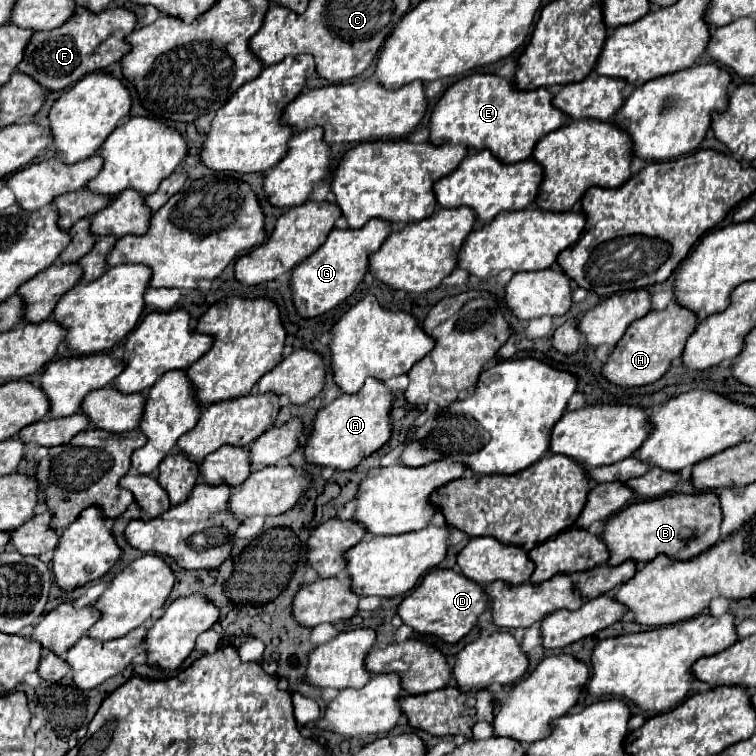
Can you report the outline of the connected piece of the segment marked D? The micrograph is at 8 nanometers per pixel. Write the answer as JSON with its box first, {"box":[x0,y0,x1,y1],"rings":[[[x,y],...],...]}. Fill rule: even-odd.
{"box":[398,570,490,642],"rings":[[[430,570],[422,582],[402,600],[398,606],[398,614],[404,624],[412,626],[420,636],[432,636],[444,642],[458,642],[466,636],[478,622],[480,614],[490,608],[490,596],[484,592],[480,584],[466,578],[454,570]]]}

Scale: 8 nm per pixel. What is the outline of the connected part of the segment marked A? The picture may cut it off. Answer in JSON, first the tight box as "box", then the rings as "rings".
{"box":[306,378,392,470],"rings":[[[368,378],[356,394],[342,394],[324,406],[316,420],[314,430],[306,442],[306,460],[320,466],[348,470],[358,466],[366,456],[380,450],[392,436],[392,390],[378,378]]]}

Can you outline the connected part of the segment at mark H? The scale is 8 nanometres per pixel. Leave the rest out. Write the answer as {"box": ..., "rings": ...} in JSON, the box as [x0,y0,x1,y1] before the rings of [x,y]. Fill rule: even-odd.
{"box":[602,300,700,386],"rings":[[[676,300],[670,302],[666,310],[652,310],[642,320],[632,324],[626,336],[614,346],[608,362],[602,368],[602,374],[618,386],[644,386],[662,378],[672,366],[674,358],[680,358],[686,346],[686,340],[698,326],[700,318],[694,316],[688,308],[682,308]]]}

